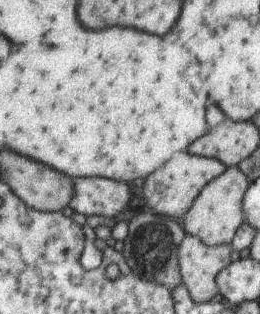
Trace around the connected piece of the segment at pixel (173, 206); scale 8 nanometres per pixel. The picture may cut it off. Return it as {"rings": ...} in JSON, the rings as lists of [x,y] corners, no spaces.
{"rings":[[[189,153],[175,155],[175,159],[169,159],[163,167],[159,167],[155,175],[147,177],[147,181],[144,181],[142,186],[142,193],[147,205],[155,212],[180,220],[181,216],[193,205],[202,187],[217,178],[225,169],[227,167],[213,157],[195,157]]]}

